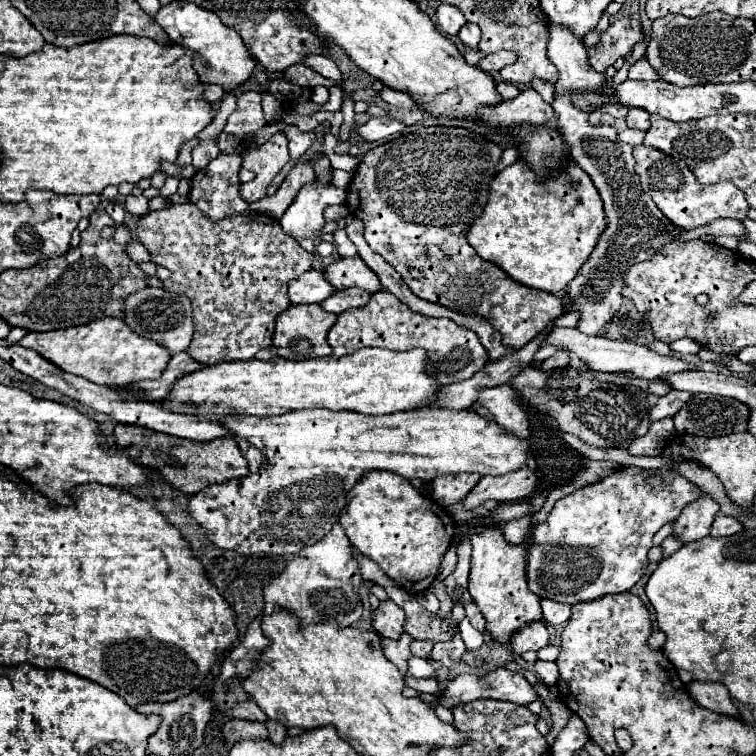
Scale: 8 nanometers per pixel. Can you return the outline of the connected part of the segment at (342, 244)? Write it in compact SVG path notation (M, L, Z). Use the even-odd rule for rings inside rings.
M342 229L334 231L334 245L336 245L336 253L338 253L340 257L356 257L356 247L354 247L354 243L348 239L346 231L342 231Z

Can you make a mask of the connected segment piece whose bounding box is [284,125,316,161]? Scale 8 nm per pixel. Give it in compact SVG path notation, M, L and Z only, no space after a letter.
M286 127L284 129L284 133L286 133L286 137L288 137L288 143L290 143L290 157L296 161L296 159L300 159L306 151L308 151L308 147L312 145L312 141L314 141L314 133L304 133L304 131L300 131L298 127Z

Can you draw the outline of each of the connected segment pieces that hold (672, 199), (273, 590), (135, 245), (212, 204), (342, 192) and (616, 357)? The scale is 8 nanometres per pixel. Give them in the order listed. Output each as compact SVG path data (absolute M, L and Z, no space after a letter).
M638 145L634 147L636 157L636 173L640 177L642 189L654 199L656 207L668 217L668 221L684 231L706 225L714 219L736 219L744 221L748 217L748 201L744 191L740 191L734 183L720 181L714 185L702 185L694 179L692 171L688 171L684 161L678 161L658 149Z
M334 523L328 535L318 543L302 549L280 575L276 575L264 587L264 613L272 613L274 607L286 607L300 615L302 623L320 623L320 621L338 621L348 627L354 625L362 615L362 601L358 595L360 583L360 565L352 555L352 545L340 523Z
M134 239L128 243L126 253L130 255L130 259L132 259L134 263L140 263L140 261L150 261L148 251L142 247L142 243L138 243L138 241L134 241Z
M220 153L214 161L210 161L204 169L196 171L196 175L190 179L190 201L194 205L198 205L204 215L212 221L224 219L232 213L244 213L248 211L248 203L240 199L238 191L240 191L240 179L238 179L238 171L242 167L242 157L238 154Z
M316 179L308 187L302 187L280 219L282 229L294 239L318 239L318 231L324 225L324 209L346 201L346 189L334 183L322 183Z
M554 327L552 333L548 333L548 337L544 339L542 347L536 353L536 365L540 365L544 359L550 359L554 355L554 351L560 351L560 349L574 351L582 361L586 361L596 371L608 371L608 373L626 371L626 373L636 373L638 377L644 377L644 379L656 379L656 377L666 375L666 373L678 373L678 371L690 369L684 361L674 359L674 357L662 357L644 345L626 343L626 341L612 341L612 339L598 337L598 335L592 337L592 335L584 335L576 329L564 329L564 327Z

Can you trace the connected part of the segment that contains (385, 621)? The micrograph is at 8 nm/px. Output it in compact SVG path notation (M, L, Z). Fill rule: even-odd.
M382 601L380 607L374 613L374 629L388 639L400 639L400 635L404 633L404 611L388 601Z

